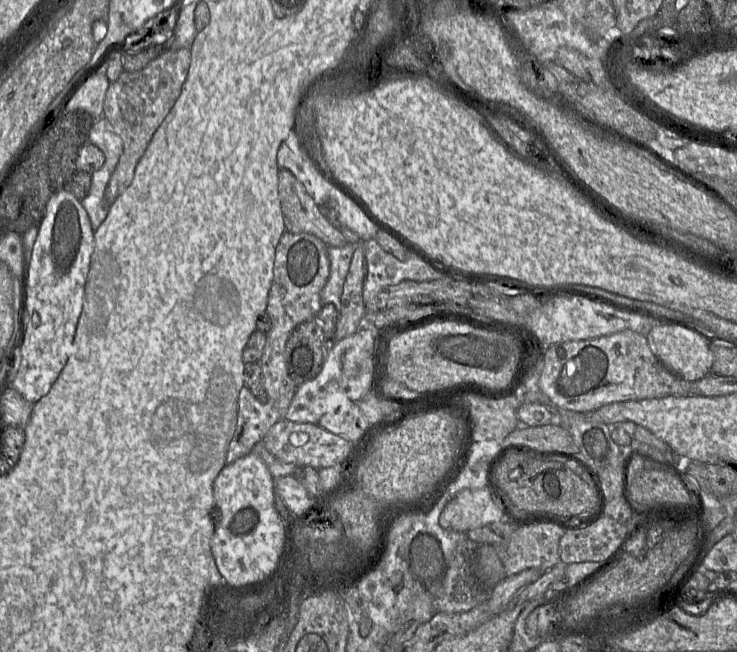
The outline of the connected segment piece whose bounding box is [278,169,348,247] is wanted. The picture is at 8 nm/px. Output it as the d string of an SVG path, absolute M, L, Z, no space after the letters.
M279 169L278 193L286 231L312 234L328 247L348 243L340 228L320 212L304 185L286 169Z

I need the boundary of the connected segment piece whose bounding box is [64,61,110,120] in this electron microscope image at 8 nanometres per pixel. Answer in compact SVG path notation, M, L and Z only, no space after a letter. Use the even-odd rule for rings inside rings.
M105 61L85 75L67 98L64 109L87 113L94 120L103 117L105 95L110 84L106 69Z

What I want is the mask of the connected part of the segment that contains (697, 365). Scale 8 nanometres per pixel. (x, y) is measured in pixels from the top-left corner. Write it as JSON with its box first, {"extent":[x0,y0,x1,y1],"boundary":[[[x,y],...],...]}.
{"extent":[645,321,713,382],"boundary":[[[661,321],[645,336],[652,353],[673,374],[694,382],[707,376],[713,364],[711,342],[692,328],[679,322]]]}

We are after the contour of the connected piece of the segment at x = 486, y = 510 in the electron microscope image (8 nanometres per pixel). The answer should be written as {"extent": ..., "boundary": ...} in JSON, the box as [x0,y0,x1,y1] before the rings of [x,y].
{"extent":[440,488,503,533],"boundary":[[[485,488],[461,490],[447,502],[440,514],[444,529],[461,533],[503,520],[501,510]]]}

